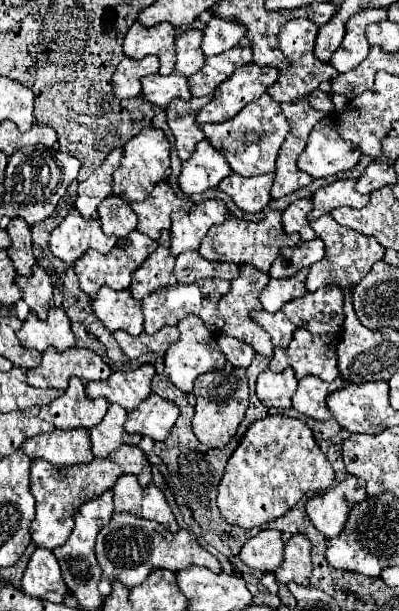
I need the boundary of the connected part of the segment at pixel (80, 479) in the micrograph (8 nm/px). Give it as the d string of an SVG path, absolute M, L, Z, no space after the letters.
M121 446L107 458L93 458L89 464L55 466L45 460L31 460L31 494L35 496L35 520L31 524L31 538L39 548L53 550L61 546L73 528L73 514L79 506L101 492L109 490L121 474L135 474L141 486L151 482L151 464L137 446Z

